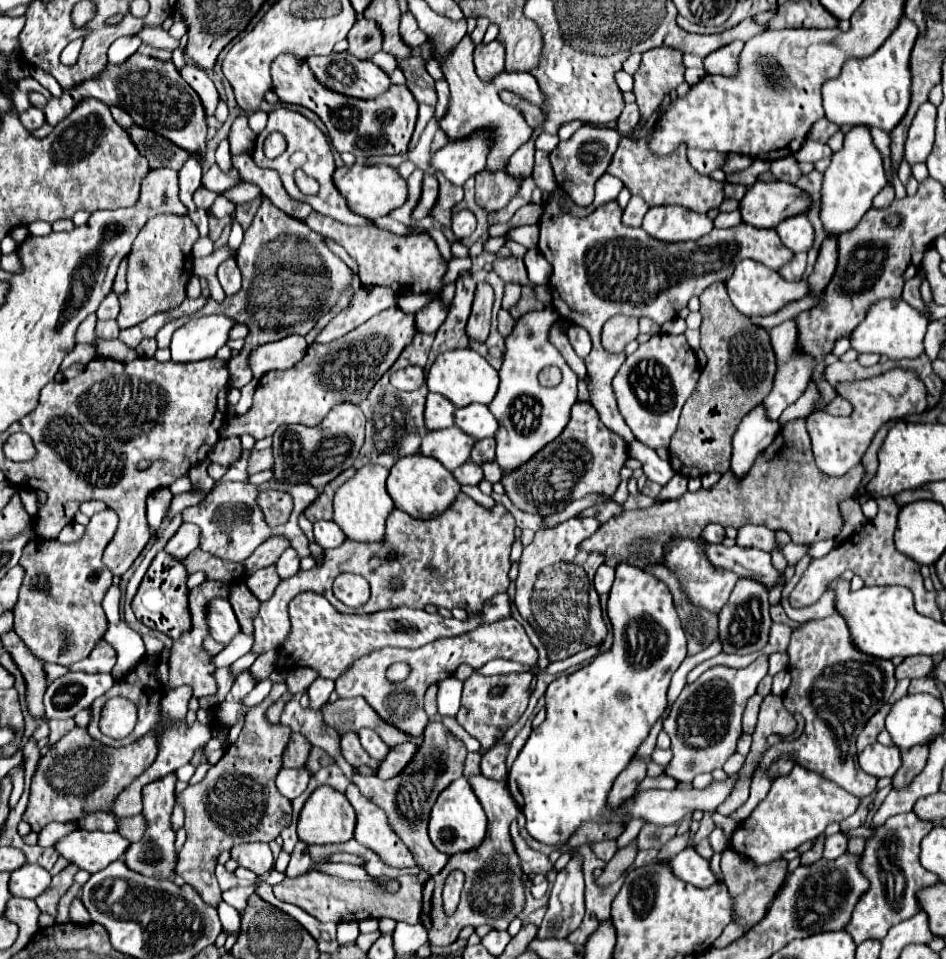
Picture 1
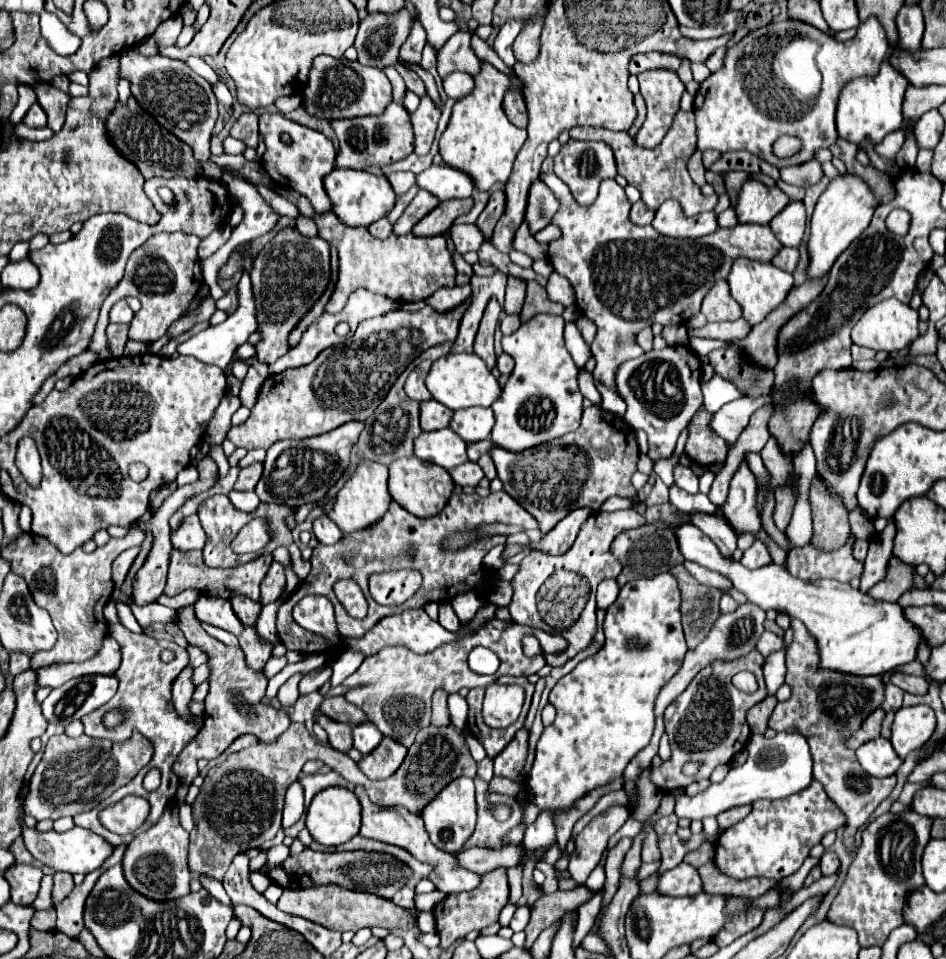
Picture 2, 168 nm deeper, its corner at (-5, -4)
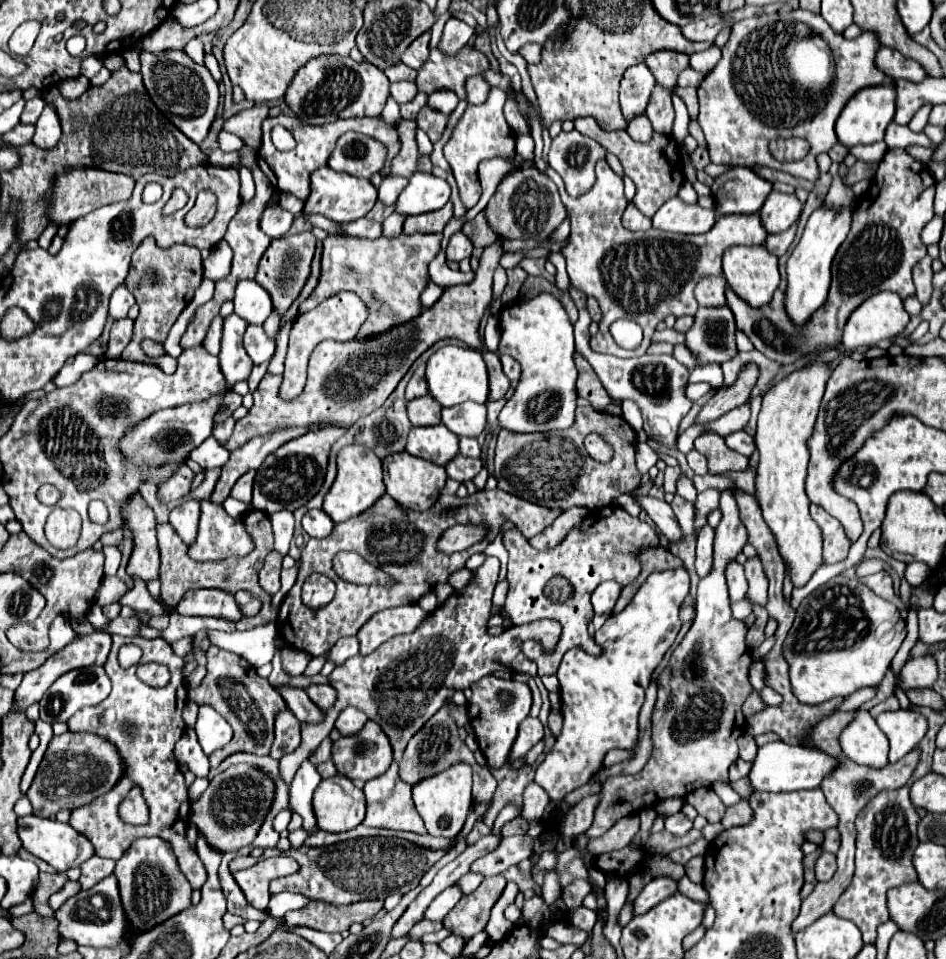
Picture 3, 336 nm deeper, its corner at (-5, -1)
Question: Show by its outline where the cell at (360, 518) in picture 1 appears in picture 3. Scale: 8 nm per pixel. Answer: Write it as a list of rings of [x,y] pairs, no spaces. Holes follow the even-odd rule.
[[[348,445],[338,453],[338,475],[324,499],[322,509],[334,523],[342,523],[370,509],[370,505],[374,505],[384,493],[386,485],[382,481],[382,461],[372,451],[364,449],[364,445]]]

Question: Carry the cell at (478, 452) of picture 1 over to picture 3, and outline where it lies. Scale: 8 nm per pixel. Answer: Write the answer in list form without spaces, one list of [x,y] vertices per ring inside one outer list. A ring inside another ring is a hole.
[[[462,437],[460,439],[460,453],[464,457],[480,457],[480,445],[478,445],[478,441]]]

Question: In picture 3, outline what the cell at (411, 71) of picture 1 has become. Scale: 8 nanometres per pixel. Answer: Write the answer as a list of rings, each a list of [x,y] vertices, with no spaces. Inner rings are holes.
[[[398,63],[398,65],[392,65],[388,69],[384,69],[386,77],[394,83],[394,81],[416,81],[416,71],[406,67],[404,63]]]

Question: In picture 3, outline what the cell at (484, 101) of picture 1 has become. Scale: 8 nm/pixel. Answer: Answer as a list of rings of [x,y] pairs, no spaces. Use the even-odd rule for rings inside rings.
[[[492,87],[488,99],[482,105],[468,105],[456,127],[452,129],[450,141],[444,145],[444,157],[456,177],[458,189],[460,189],[460,199],[466,205],[466,209],[474,207],[482,195],[480,179],[478,179],[478,165],[484,159],[494,159],[502,157],[512,161],[516,155],[516,133],[510,129],[510,125],[504,119],[502,107],[506,101],[506,93],[502,89]]]

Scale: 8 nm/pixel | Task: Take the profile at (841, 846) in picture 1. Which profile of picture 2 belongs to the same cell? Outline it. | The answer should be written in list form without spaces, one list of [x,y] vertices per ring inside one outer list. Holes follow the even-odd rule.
[[[826,850],[824,856],[822,856],[822,860],[820,860],[820,870],[822,870],[822,874],[824,874],[824,876],[830,876],[830,874],[834,874],[838,868],[840,868],[838,856],[836,856],[834,852]]]

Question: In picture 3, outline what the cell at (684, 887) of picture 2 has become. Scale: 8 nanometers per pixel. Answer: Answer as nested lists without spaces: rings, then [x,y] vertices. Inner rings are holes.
[[[662,875],[662,877],[656,877],[652,879],[644,889],[642,893],[636,897],[634,901],[634,915],[640,915],[640,913],[646,913],[648,909],[652,909],[654,905],[658,905],[660,901],[664,901],[666,897],[674,895],[678,891],[678,881],[668,877],[668,875]]]

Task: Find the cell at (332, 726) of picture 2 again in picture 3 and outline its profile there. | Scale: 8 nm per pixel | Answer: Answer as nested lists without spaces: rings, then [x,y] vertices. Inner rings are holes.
[[[284,689],[280,693],[282,693],[288,709],[296,715],[298,721],[302,721],[302,723],[320,723],[320,721],[324,721],[322,709],[318,709],[310,701],[306,691],[302,691],[302,689]]]

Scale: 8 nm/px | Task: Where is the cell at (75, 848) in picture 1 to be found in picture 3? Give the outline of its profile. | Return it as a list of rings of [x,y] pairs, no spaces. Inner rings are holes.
[[[36,815],[20,817],[18,819],[18,835],[20,835],[22,847],[26,851],[30,851],[34,857],[40,857],[46,863],[50,863],[56,871],[68,871],[72,867],[80,867],[84,861],[94,857],[94,845],[90,843],[90,839],[86,835],[78,833],[72,825],[60,823],[56,819],[42,819]]]

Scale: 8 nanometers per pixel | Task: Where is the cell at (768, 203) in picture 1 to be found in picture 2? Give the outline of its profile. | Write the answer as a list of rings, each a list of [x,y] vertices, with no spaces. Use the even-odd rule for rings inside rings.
[[[752,178],[742,184],[734,210],[740,224],[768,224],[786,204],[788,196],[778,186],[770,188]]]

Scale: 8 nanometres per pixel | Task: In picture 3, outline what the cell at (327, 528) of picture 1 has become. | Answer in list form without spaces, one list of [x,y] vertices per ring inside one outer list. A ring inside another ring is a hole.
[[[314,509],[314,511],[308,511],[302,517],[302,527],[310,537],[324,539],[324,537],[328,537],[332,533],[334,521],[322,509]]]

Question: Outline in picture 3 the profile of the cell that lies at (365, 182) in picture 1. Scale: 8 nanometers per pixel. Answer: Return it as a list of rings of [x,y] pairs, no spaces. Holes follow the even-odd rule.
[[[320,167],[310,177],[310,197],[306,199],[304,211],[320,213],[334,223],[350,223],[360,217],[366,217],[376,201],[378,201],[378,189],[368,179]]]

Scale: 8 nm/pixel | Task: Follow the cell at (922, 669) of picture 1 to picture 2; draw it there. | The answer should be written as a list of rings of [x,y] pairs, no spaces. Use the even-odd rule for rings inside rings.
[[[894,674],[890,678],[892,684],[902,688],[908,694],[926,694],[928,692],[928,680],[920,676],[910,676],[910,674]]]

